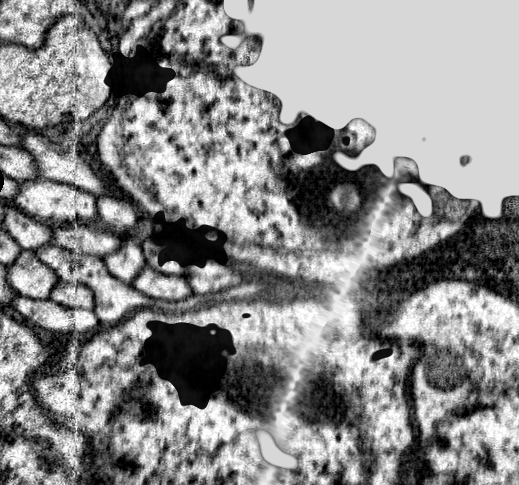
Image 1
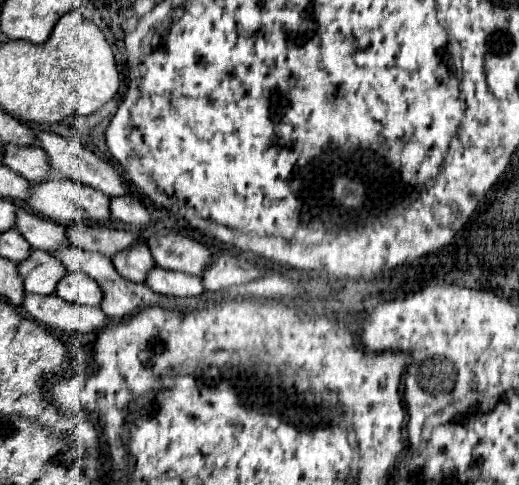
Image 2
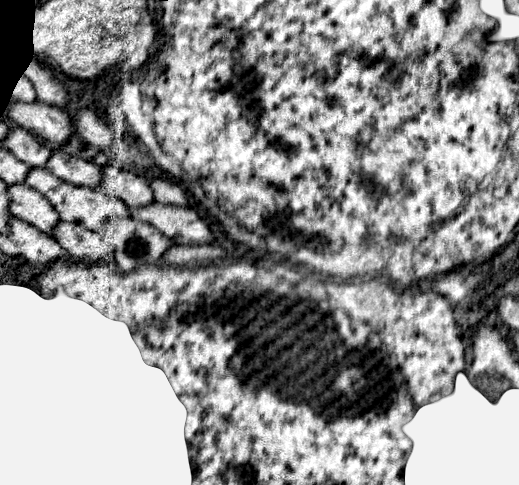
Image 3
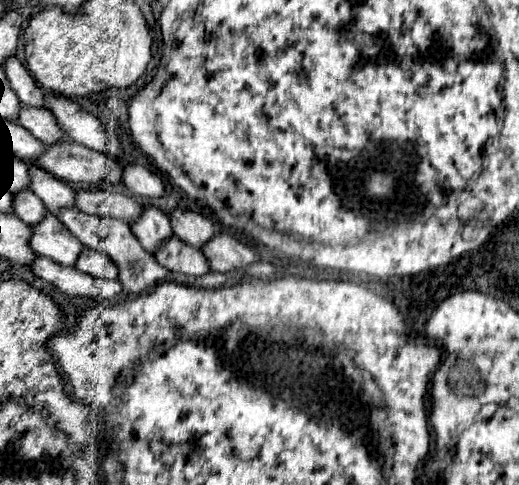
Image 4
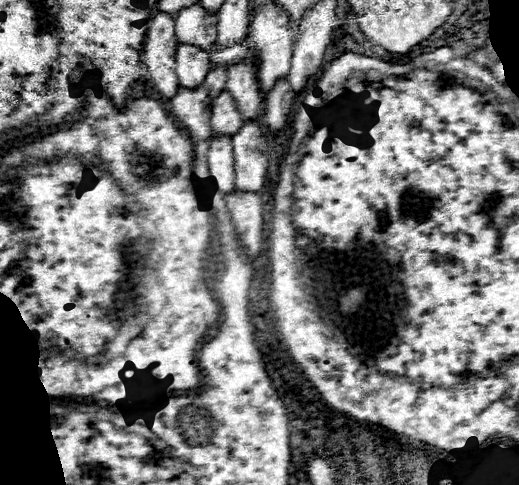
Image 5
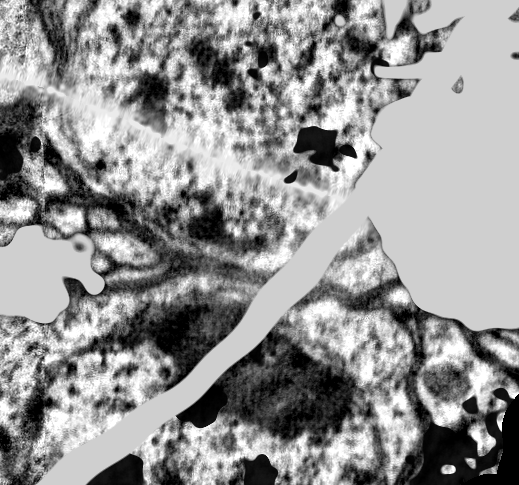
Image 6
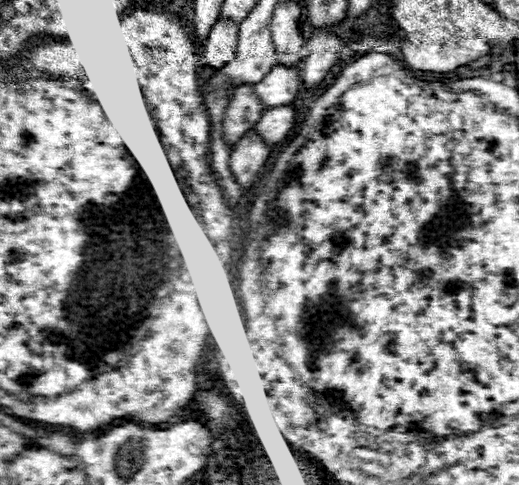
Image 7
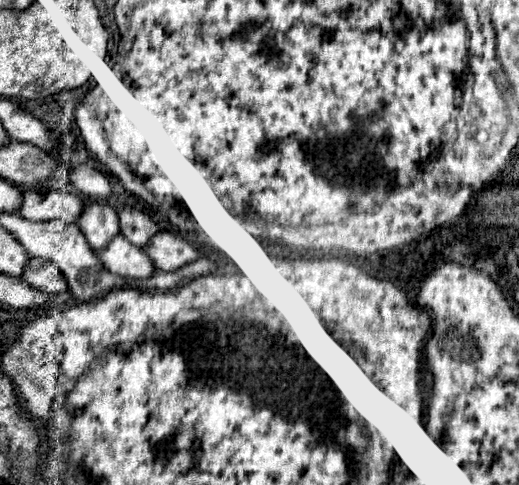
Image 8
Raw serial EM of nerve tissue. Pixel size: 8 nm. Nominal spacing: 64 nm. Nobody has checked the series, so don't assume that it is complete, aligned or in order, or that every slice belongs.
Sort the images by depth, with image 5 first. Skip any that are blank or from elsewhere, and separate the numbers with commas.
5, 2, 1, 4, 8, 7, 6, 3

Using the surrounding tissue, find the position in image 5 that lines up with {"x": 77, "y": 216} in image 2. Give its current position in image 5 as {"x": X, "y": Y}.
{"x": 263, "y": 41}

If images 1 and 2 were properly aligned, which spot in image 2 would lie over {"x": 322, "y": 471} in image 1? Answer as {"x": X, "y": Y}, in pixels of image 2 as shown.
{"x": 318, "y": 478}

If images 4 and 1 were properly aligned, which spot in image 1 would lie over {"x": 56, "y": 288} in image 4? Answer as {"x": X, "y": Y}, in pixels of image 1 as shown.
{"x": 28, "y": 319}

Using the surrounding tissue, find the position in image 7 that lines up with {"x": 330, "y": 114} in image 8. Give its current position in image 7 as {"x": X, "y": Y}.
{"x": 369, "y": 297}

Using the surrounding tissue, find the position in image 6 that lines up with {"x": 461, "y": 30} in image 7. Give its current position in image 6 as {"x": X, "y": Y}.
{"x": 16, "y": 37}

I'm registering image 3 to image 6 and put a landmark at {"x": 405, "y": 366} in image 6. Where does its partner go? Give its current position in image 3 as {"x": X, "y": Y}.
{"x": 449, "y": 363}

